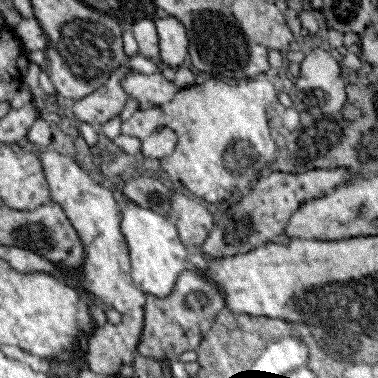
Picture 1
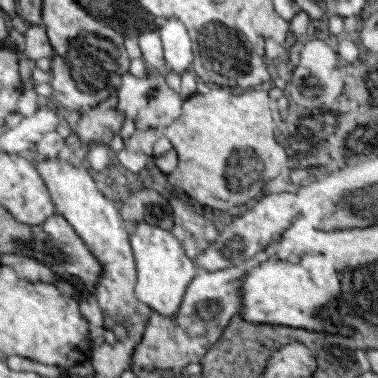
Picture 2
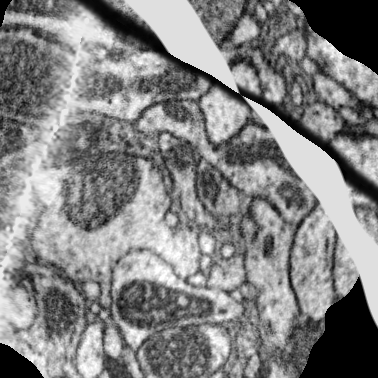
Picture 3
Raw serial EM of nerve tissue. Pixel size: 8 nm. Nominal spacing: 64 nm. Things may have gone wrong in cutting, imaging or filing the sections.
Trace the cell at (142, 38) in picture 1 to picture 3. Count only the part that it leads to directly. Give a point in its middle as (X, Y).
(113, 343)

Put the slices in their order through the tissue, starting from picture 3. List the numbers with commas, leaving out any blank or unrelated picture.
3, 2, 1

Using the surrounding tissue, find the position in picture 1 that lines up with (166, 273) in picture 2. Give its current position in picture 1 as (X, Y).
(162, 261)

